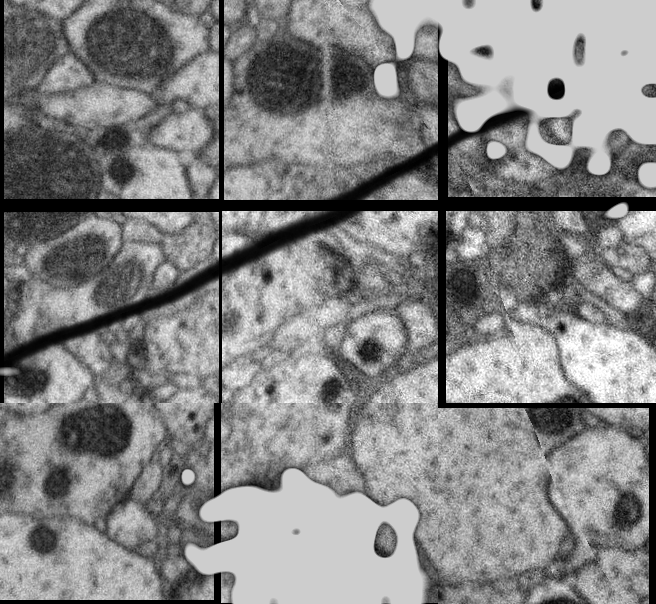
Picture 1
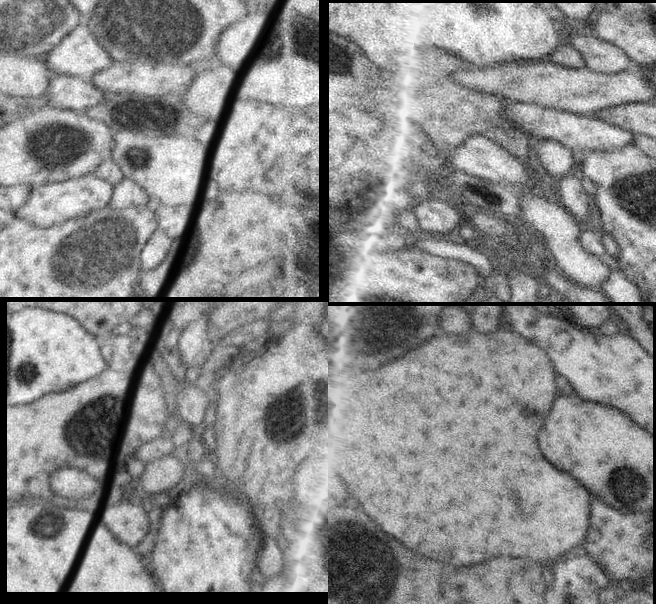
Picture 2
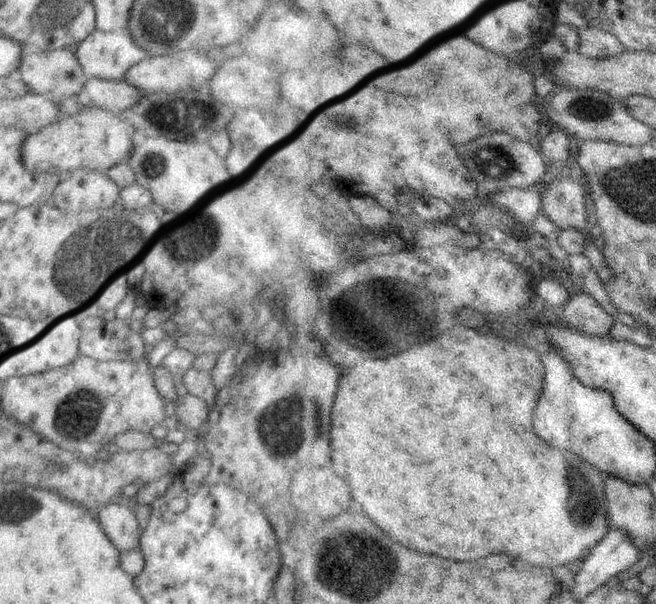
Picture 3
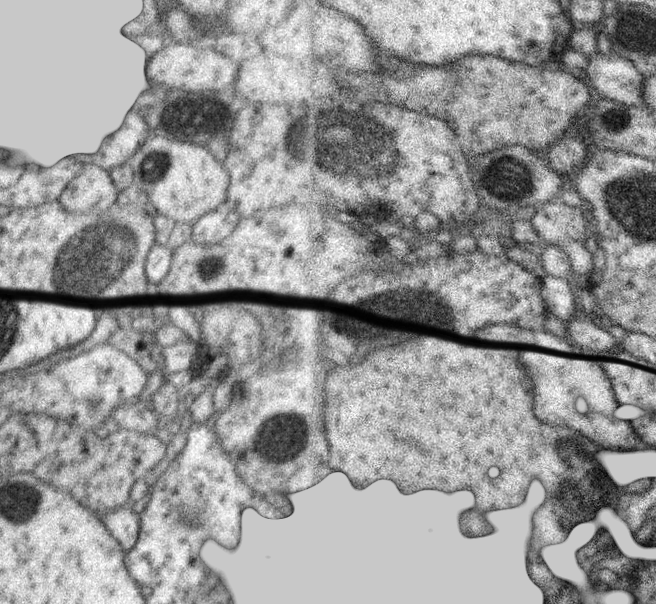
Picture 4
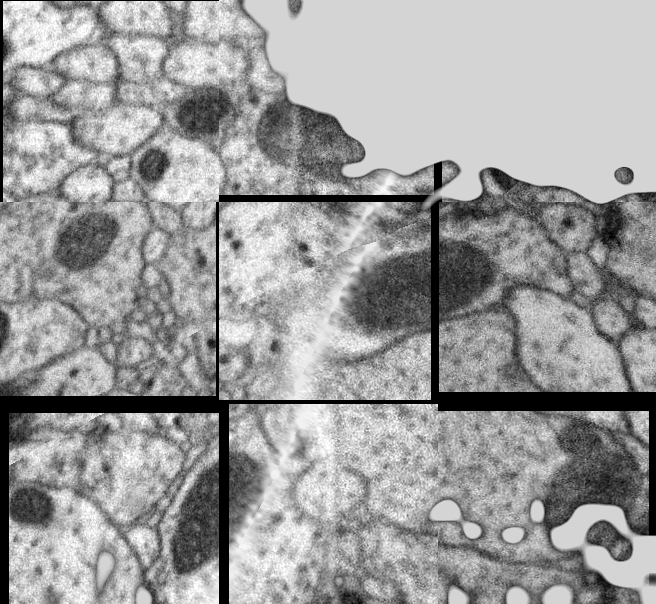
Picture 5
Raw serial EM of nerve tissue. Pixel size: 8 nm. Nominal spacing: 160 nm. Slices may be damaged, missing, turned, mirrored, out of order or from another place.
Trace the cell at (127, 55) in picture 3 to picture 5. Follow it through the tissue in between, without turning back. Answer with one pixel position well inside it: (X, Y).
(137, 57)

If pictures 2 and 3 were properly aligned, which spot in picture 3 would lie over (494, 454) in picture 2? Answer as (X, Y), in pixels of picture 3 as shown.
(499, 454)

